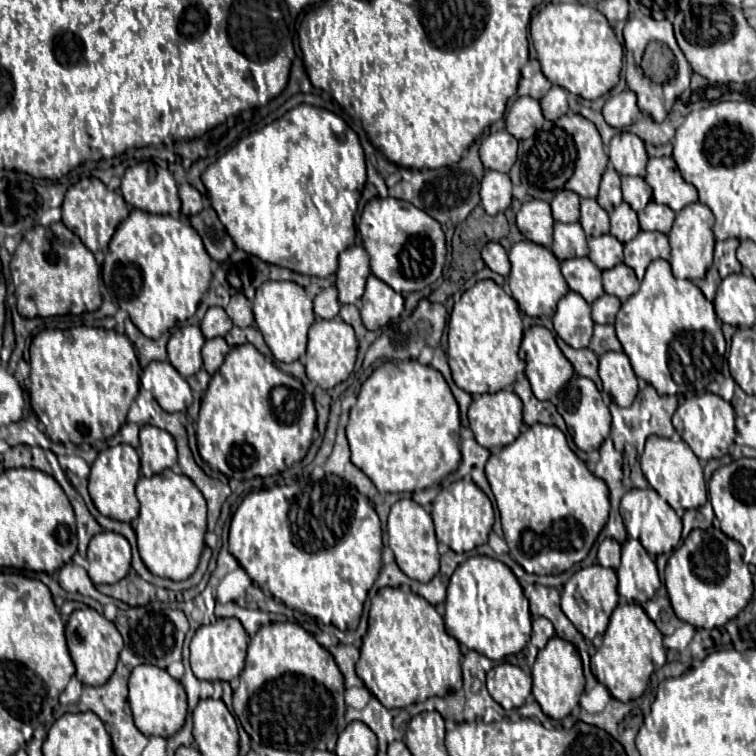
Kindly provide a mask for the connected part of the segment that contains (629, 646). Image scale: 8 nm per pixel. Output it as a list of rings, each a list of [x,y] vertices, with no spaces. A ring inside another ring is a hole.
[[[622,604],[622,606],[616,606],[616,610],[612,612],[602,646],[596,650],[596,654],[592,658],[592,674],[596,676],[596,680],[600,684],[604,684],[610,690],[610,694],[616,700],[630,702],[644,694],[652,672],[662,668],[662,664],[666,660],[663,634],[648,618],[648,614],[638,604]],[[650,650],[652,650],[652,654],[650,654]]]

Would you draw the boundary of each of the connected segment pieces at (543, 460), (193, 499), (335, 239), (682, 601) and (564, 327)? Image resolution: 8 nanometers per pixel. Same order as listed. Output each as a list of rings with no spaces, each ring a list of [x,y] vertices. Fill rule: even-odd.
[[[528,426],[524,432],[500,452],[494,452],[486,462],[486,478],[500,510],[504,540],[510,546],[510,556],[528,574],[560,574],[582,562],[596,542],[604,522],[608,520],[610,502],[606,484],[596,478],[586,464],[570,450],[566,436],[556,426]]]
[[[172,470],[152,478],[140,478],[136,484],[136,498],[140,502],[140,516],[136,524],[138,552],[152,574],[168,580],[184,580],[194,574],[200,552],[204,548],[206,532],[206,500],[194,482]]]
[[[300,104],[294,110],[286,112],[282,118],[278,118],[272,124],[264,126],[262,130],[251,132],[243,137],[242,140],[238,140],[236,146],[232,146],[224,156],[220,156],[214,164],[210,164],[204,170],[202,182],[206,186],[206,192],[208,192],[208,198],[210,198],[212,208],[216,210],[220,222],[224,224],[224,228],[230,234],[230,238],[234,240],[234,244],[240,250],[244,250],[250,256],[260,258],[262,262],[268,262],[268,264],[274,264],[274,266],[280,266],[280,268],[288,268],[288,270],[298,272],[298,274],[304,274],[304,276],[328,278],[338,268],[338,262],[336,262],[338,260],[338,254],[354,244],[354,238],[356,238],[354,214],[356,214],[358,200],[360,200],[360,194],[362,194],[364,184],[366,184],[366,164],[364,164],[364,152],[362,152],[358,135],[348,128],[348,124],[342,118],[338,118],[336,114],[332,114],[332,112],[328,112],[324,108]]]
[[[692,530],[678,550],[672,552],[664,572],[664,584],[674,614],[694,628],[720,628],[738,616],[752,600],[752,574],[742,562],[742,546],[720,530]]]
[[[568,292],[558,302],[558,310],[554,314],[554,330],[556,334],[572,348],[586,348],[592,338],[594,322],[590,318],[590,304],[580,298],[576,292]]]

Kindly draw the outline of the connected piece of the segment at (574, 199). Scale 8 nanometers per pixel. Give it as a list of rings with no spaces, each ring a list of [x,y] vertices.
[[[562,190],[552,200],[552,216],[556,222],[578,222],[580,220],[580,198],[570,192]]]

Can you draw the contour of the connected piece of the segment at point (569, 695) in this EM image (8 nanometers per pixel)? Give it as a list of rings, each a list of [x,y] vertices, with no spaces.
[[[558,636],[550,638],[546,648],[540,650],[536,656],[536,662],[532,666],[532,680],[534,680],[532,694],[540,704],[542,712],[552,720],[566,718],[578,706],[580,694],[584,692],[584,674],[578,650]]]

